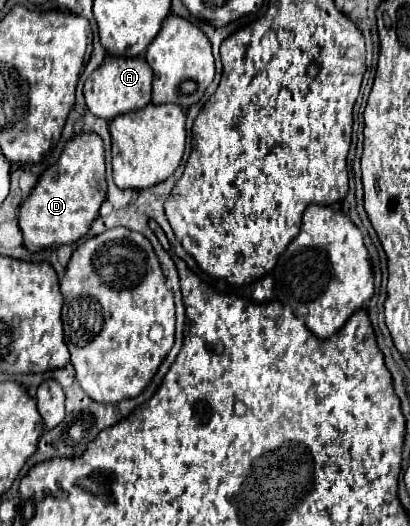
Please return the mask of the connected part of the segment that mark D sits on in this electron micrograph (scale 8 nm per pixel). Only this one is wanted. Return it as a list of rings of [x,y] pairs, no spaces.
[[[79,133],[65,143],[65,149],[55,165],[51,165],[33,187],[31,195],[19,209],[19,227],[23,231],[23,245],[29,251],[43,247],[59,247],[77,243],[87,235],[91,223],[99,217],[99,207],[107,197],[105,185],[105,155],[103,141],[95,133]]]

